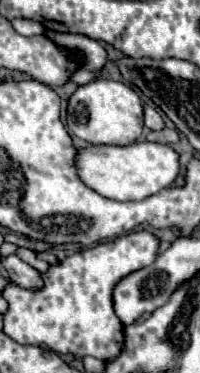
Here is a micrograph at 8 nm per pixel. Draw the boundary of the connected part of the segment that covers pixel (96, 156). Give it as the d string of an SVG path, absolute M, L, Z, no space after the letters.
M136 142L130 146L90 146L76 156L78 174L84 184L112 200L144 200L162 188L174 184L180 174L180 156L174 148L154 142Z

